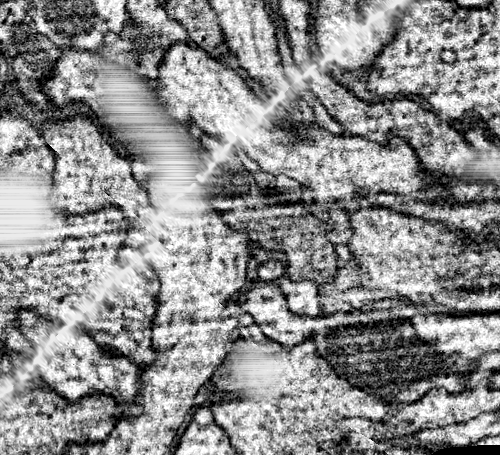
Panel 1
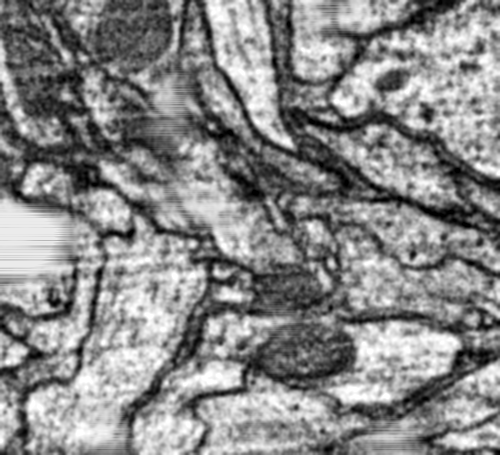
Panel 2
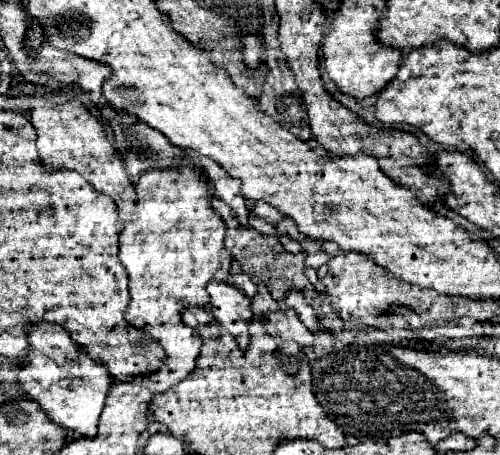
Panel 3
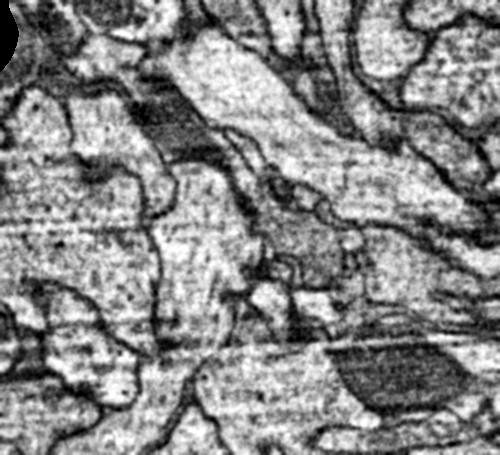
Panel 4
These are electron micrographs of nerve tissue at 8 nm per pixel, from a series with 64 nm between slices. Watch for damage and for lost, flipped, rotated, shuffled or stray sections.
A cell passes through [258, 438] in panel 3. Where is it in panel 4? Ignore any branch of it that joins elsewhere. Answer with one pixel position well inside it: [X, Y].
[261, 395]

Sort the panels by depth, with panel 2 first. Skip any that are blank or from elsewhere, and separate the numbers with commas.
2, 1, 4, 3

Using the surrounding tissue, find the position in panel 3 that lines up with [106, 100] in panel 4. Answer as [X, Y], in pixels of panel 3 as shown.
[73, 120]

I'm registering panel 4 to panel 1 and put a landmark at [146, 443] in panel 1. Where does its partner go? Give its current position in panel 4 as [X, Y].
[135, 430]

